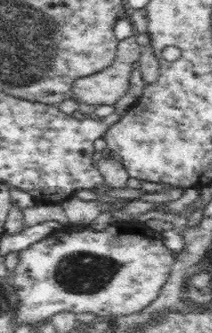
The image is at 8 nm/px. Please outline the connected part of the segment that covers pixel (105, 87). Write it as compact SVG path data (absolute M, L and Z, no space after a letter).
M118 42L115 61L101 72L78 78L73 84L75 100L88 105L115 106L131 88L132 72L137 66L137 46L135 42Z

